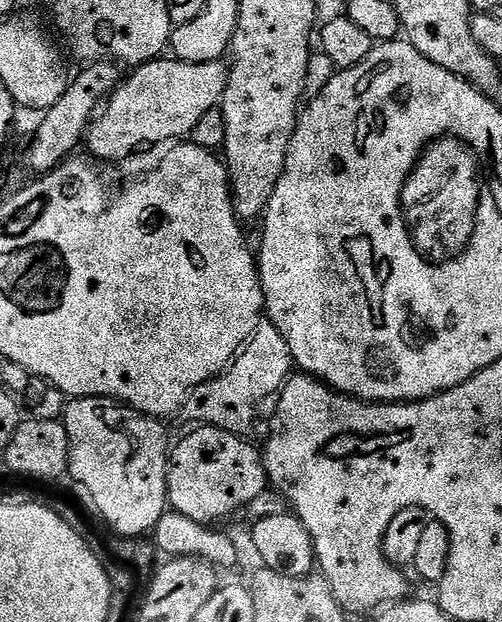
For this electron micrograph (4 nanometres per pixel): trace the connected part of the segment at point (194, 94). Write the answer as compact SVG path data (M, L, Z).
M157 58L135 67L131 71L133 73L127 79L125 77L107 97L102 111L89 124L86 133L86 148L88 144L87 151L93 157L109 156L112 160L124 160L135 148L140 148L143 144L167 145L169 142L191 137L194 126L198 126L198 122L202 119L202 114L219 105L228 81L225 61L182 63L175 58L164 59Z

